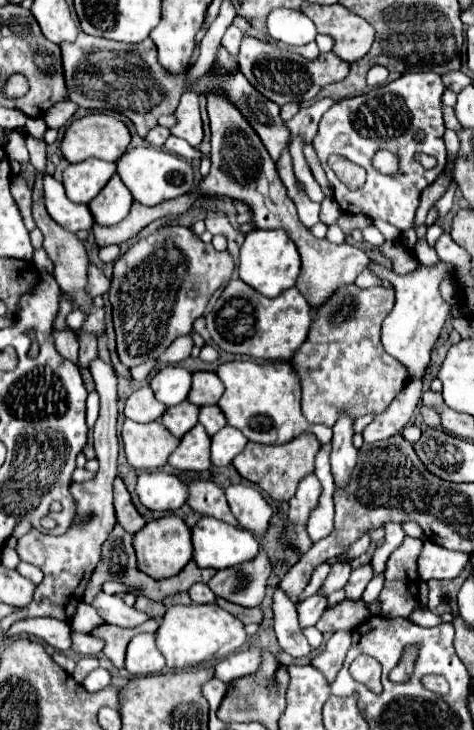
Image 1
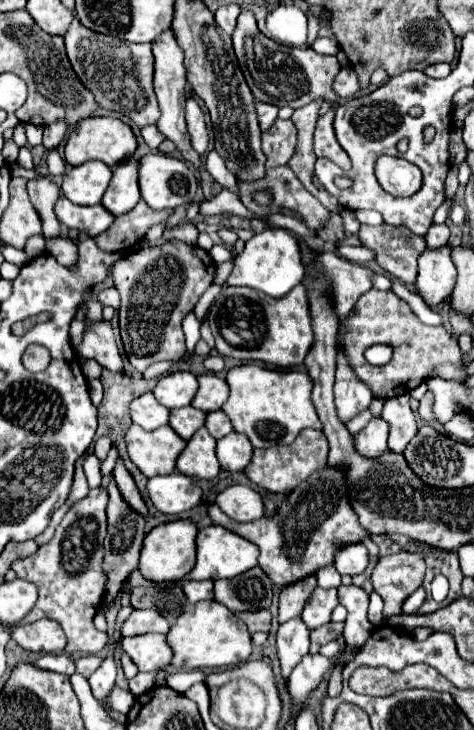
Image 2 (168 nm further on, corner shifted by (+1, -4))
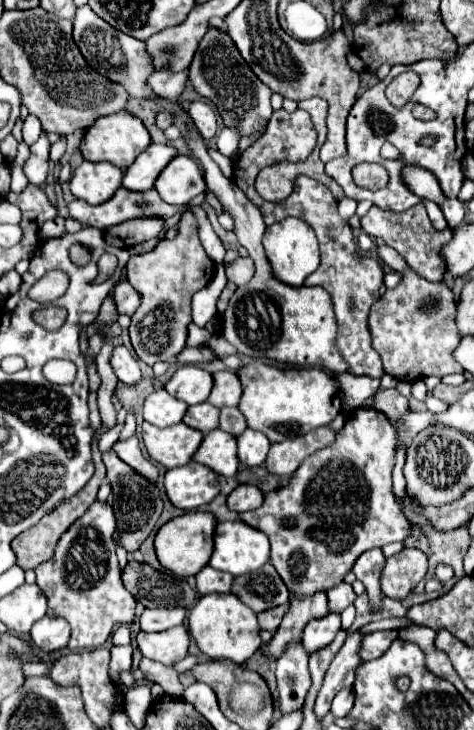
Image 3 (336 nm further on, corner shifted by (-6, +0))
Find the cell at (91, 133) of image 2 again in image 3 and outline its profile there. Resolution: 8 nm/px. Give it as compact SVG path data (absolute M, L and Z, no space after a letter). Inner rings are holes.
M119 112L119 114L103 116L95 120L91 128L87 128L85 138L81 142L81 154L89 162L111 162L121 170L127 170L135 162L135 158L149 146L149 142L151 136L143 126L143 122L129 112Z

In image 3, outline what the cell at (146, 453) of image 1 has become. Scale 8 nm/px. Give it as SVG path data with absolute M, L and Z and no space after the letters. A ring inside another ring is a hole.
M145 422L141 428L141 438L155 462L163 464L165 468L177 468L193 458L193 454L201 446L203 434L195 428L187 428L187 424L183 422L167 426L163 430Z

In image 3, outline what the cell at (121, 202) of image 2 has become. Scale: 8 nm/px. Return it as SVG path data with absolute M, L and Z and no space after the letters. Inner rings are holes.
M149 144L149 148L137 156L131 168L127 168L123 186L137 192L153 188L157 176L177 154L177 148L173 148L171 144Z

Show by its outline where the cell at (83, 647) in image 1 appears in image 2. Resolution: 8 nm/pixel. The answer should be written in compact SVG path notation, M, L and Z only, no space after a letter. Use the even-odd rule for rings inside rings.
M104 486L90 490L88 496L76 502L62 518L62 522L56 526L54 538L46 546L40 546L32 556L12 562L12 570L18 574L18 578L36 584L40 594L36 606L22 622L36 622L40 618L56 620L66 632L68 654L96 654L104 650L108 642L108 634L98 632L92 624L92 618L104 596L104 572L100 564L104 556L102 542L106 536L106 504L108 490Z

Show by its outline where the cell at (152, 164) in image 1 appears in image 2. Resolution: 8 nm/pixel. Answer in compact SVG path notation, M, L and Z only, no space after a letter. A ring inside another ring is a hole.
M160 152L146 154L138 160L138 184L140 184L142 200L154 210L178 208L178 206L190 204L194 200L196 186L198 186L194 170L186 162L172 158L168 154L160 154Z

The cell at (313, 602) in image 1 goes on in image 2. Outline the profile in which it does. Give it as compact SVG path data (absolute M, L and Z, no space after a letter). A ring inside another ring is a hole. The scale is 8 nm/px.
M296 616L278 628L278 658L282 664L282 676L288 678L288 672L294 668L294 664L308 654L310 648L310 630L302 622L302 616Z

